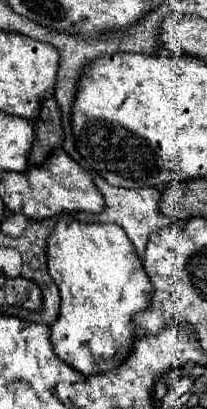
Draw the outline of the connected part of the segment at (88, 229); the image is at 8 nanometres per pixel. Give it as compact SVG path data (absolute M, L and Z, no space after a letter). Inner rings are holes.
M61 218L49 238L49 274L61 292L59 320L51 326L55 354L83 376L111 372L131 356L135 344L133 316L149 310L153 284L143 270L127 234L111 224L83 224Z

